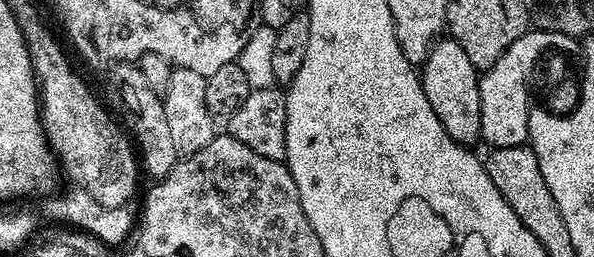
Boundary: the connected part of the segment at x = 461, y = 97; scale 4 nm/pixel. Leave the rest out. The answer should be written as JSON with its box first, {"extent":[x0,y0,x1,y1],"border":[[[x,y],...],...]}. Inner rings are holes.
{"extent":[418,37,482,145],"border":[[[451,37],[437,39],[418,74],[426,93],[426,101],[430,101],[430,109],[434,109],[434,117],[438,117],[442,129],[446,129],[446,133],[450,133],[454,141],[465,145],[475,144],[480,139],[482,129],[480,75],[470,57],[466,57],[462,45],[458,45],[458,41]]]}

